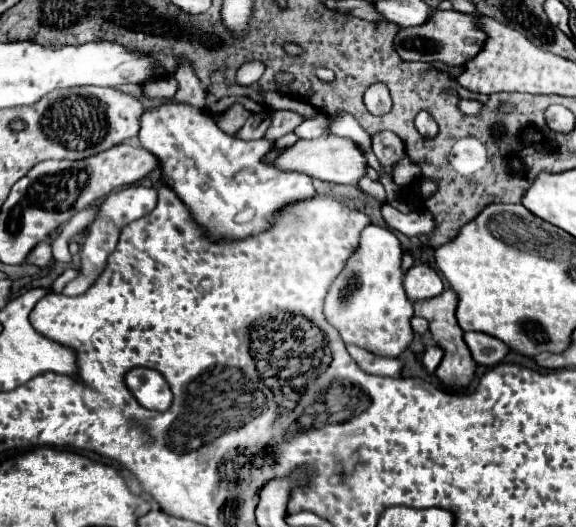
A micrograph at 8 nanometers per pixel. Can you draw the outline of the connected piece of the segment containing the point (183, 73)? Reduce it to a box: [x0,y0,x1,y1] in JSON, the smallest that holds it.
[173,60,207,108]

